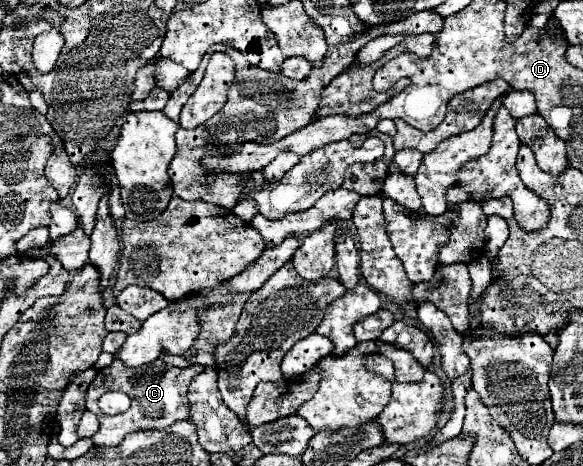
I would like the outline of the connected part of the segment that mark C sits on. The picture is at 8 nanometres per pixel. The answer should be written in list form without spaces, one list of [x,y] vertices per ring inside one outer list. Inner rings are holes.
[[[157,358],[155,362],[143,366],[143,368],[127,368],[123,364],[119,364],[119,360],[113,360],[111,366],[103,368],[97,372],[95,380],[89,384],[87,394],[85,394],[85,408],[91,410],[99,422],[101,428],[99,432],[93,436],[93,442],[97,446],[119,446],[121,440],[137,430],[151,430],[151,428],[167,428],[179,420],[187,420],[189,418],[189,400],[187,400],[187,390],[191,380],[203,372],[203,366],[189,366],[189,368],[175,368],[165,364],[161,358]],[[109,390],[119,390],[125,392],[133,404],[129,412],[117,414],[117,416],[107,416],[99,410],[97,400],[109,392]]]

